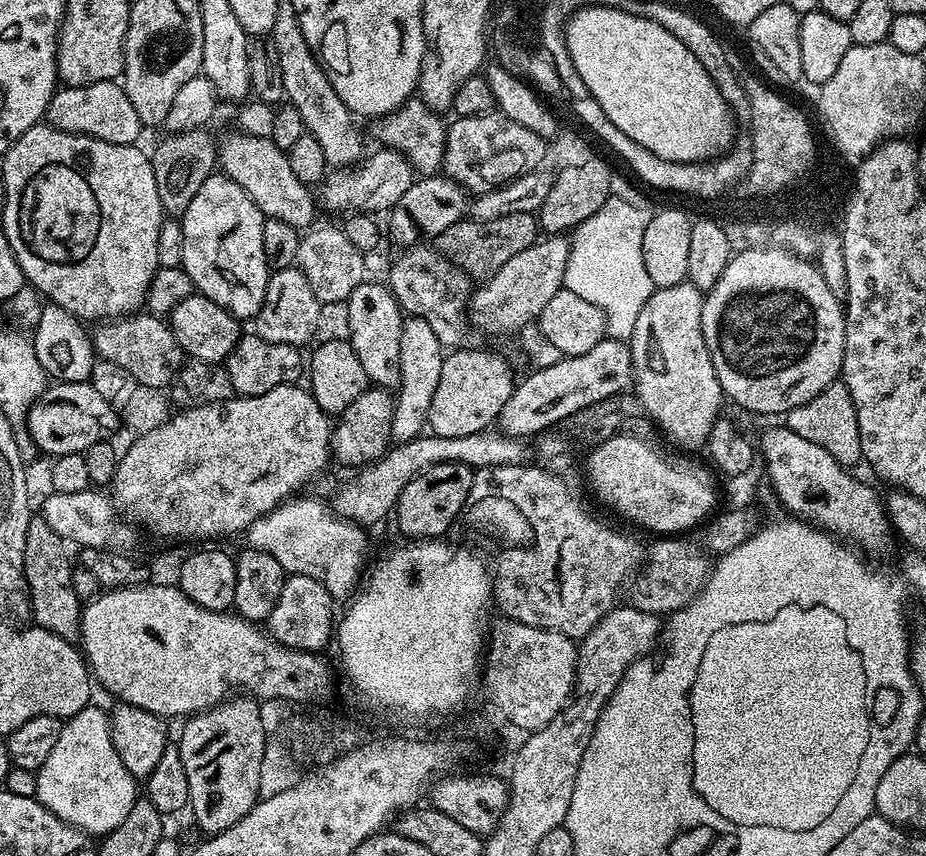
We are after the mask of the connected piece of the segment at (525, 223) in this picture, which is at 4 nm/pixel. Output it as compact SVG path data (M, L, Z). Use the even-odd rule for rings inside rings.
M512 213L492 221L463 218L439 237L438 250L451 264L456 264L476 282L486 282L495 272L502 270L514 254L522 254L538 239L538 220L533 213Z

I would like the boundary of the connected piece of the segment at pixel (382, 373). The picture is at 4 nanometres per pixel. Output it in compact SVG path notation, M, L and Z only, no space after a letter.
M365 282L349 294L346 301L349 332L347 335L350 337L354 354L358 354L358 362L362 362L362 370L366 370L369 381L375 387L395 390L400 386L400 347L405 317L402 315L399 302L392 295L392 289L383 283L380 284Z

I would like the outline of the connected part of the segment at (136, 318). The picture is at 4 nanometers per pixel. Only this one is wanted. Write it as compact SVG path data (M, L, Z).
M148 312L103 321L93 327L92 339L101 359L124 368L135 380L149 387L166 387L171 379L175 379L184 362L183 352L174 338L171 325Z

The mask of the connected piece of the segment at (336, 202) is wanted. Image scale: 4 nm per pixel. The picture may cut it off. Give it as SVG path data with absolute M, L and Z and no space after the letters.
M380 150L355 166L332 170L323 181L324 208L339 214L377 214L393 209L414 181L414 169L400 152Z

